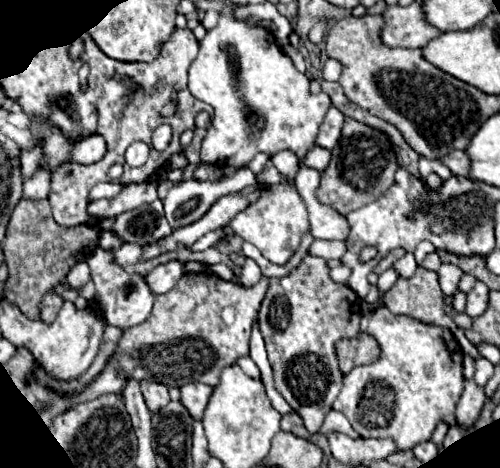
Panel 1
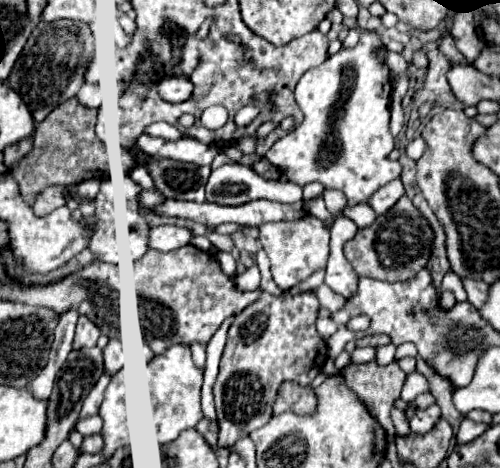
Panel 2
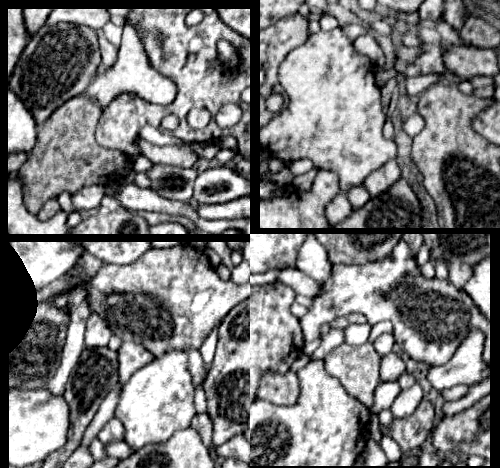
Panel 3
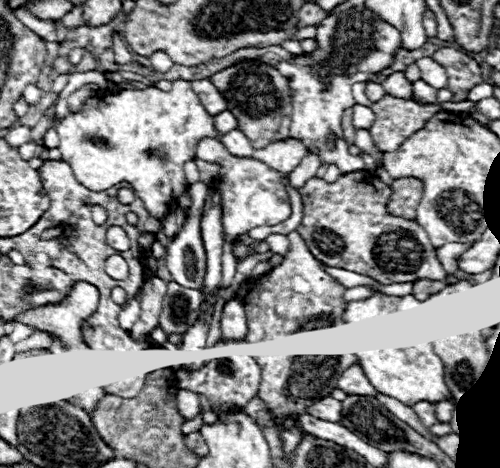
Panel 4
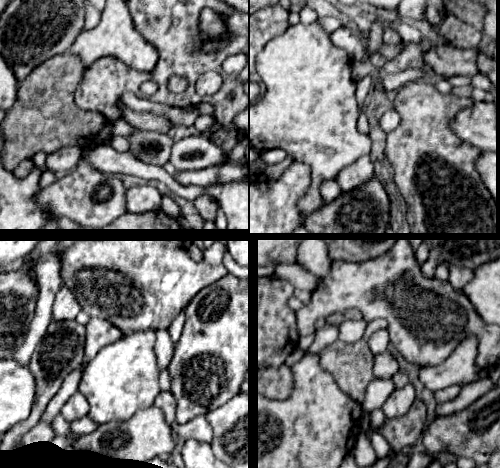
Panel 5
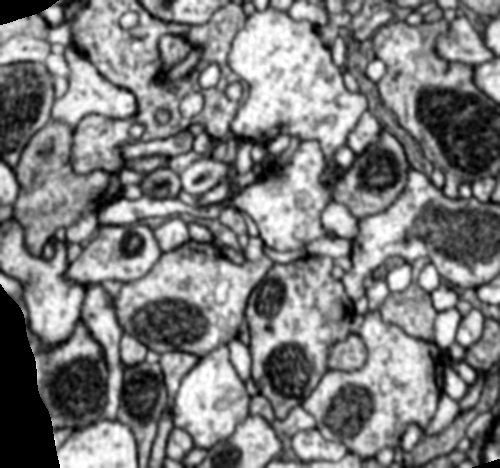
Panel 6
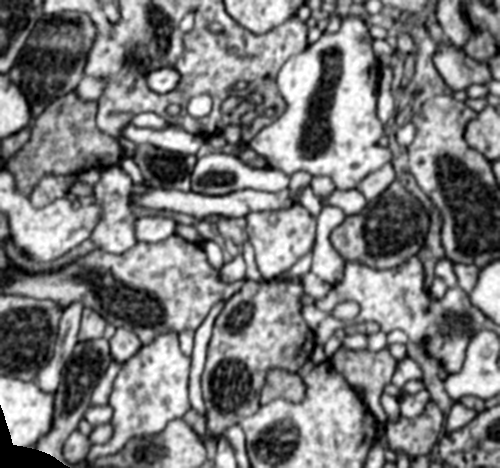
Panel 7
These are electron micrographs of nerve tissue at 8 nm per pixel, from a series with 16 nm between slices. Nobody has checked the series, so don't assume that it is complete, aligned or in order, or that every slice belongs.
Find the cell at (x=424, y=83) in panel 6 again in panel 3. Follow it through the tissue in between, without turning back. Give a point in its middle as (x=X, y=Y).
(x=482, y=216)

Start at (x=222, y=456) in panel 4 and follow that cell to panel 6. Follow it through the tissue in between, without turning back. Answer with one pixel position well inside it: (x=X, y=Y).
(x=54, y=304)

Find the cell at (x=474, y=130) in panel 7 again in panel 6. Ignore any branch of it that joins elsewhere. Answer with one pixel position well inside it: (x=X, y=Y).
(x=465, y=44)

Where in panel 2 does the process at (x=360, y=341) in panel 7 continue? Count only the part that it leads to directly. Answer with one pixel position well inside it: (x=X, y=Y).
(x=362, y=356)

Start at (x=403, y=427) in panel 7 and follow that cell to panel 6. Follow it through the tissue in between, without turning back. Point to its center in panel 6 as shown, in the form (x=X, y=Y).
(x=485, y=355)

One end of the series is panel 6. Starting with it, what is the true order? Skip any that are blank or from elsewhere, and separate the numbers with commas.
6, 5, 3, 4, 1, 2, 7

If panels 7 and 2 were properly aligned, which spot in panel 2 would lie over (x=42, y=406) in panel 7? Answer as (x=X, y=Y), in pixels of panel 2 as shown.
(x=34, y=415)

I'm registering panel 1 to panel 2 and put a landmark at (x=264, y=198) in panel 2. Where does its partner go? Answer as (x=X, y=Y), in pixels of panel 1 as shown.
(x=221, y=197)

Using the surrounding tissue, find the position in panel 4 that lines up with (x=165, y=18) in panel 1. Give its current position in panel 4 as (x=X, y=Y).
(x=23, y=173)

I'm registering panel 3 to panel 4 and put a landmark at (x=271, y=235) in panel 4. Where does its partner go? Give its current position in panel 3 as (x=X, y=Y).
(x=248, y=265)

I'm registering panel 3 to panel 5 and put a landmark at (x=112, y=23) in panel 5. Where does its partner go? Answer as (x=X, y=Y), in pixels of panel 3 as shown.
(x=130, y=60)

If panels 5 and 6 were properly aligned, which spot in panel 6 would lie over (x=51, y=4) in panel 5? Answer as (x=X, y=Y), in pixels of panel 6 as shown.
(x=16, y=86)

